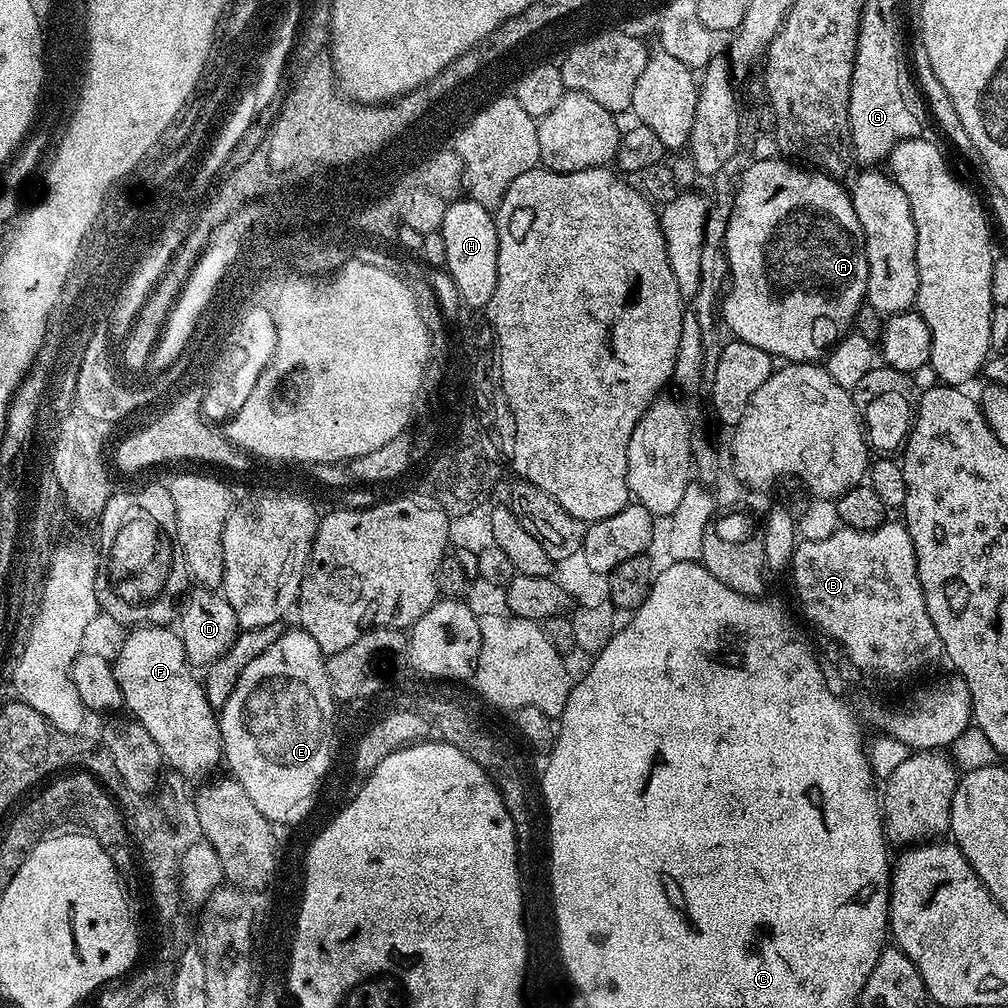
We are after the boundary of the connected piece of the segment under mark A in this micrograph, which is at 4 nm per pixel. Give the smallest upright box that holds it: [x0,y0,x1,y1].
[722,158,868,364]

